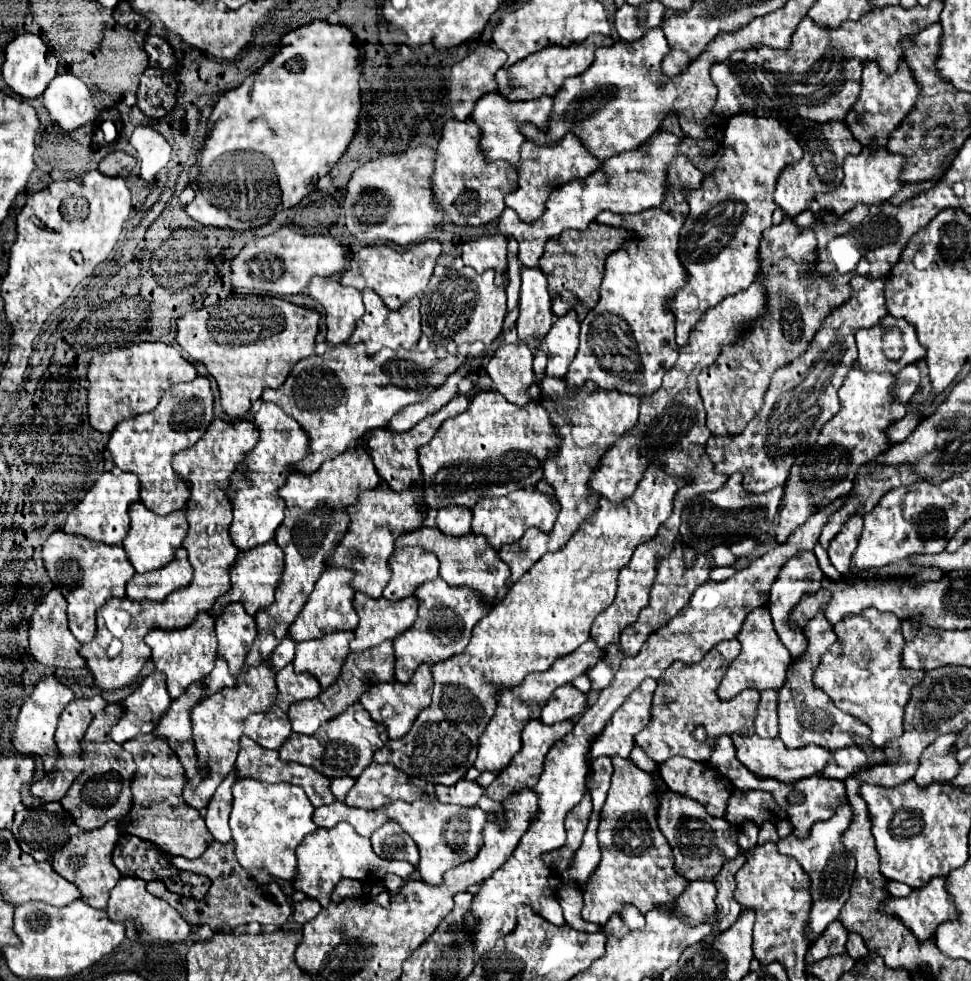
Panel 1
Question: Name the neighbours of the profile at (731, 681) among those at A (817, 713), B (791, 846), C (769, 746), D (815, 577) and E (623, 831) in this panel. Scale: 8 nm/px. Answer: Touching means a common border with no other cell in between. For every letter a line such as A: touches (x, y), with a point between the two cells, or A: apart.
A: touches (785, 675)
B: apart
C: apart
D: touches (777, 633)
E: apart

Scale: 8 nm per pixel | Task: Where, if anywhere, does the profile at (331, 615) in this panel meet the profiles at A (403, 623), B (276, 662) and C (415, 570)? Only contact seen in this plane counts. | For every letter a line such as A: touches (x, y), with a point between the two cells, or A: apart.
A: touches (355, 610)
B: touches (291, 638)
C: apart

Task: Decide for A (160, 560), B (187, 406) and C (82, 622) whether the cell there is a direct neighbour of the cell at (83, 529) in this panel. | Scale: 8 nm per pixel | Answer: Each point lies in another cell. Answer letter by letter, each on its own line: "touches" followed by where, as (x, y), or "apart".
A: touches (129, 520)
B: touches (136, 477)
C: touches (78, 535)

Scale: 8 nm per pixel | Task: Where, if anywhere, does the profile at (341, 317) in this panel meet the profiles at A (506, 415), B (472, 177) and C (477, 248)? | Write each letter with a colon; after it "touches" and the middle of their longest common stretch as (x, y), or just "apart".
A: apart
B: apart
C: apart

